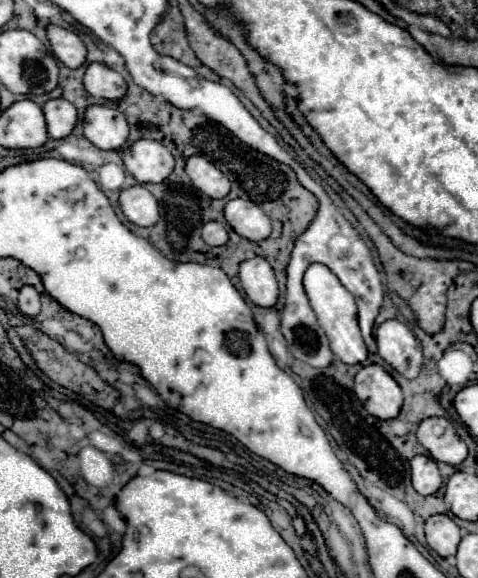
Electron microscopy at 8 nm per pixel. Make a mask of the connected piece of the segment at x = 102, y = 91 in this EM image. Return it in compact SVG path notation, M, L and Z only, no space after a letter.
M90 63L86 67L86 73L84 73L84 87L90 95L94 97L104 97L104 99L112 99L112 101L118 101L124 97L126 93L126 81L124 77L102 65L102 63Z

